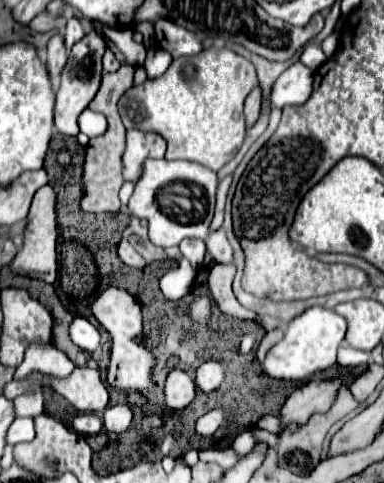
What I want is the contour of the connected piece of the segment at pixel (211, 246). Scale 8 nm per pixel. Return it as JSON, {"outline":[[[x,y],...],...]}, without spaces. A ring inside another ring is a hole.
{"outline":[[[223,229],[209,233],[205,245],[207,245],[207,253],[211,255],[211,259],[215,263],[231,263],[233,261],[233,249],[231,249]]]}

